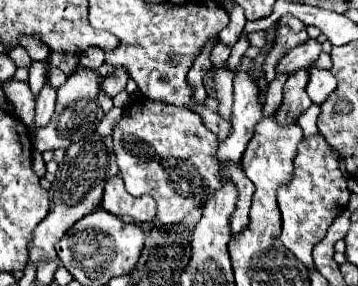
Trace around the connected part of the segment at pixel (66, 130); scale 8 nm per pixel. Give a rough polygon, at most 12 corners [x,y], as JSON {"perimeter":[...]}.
{"perimeter":[[78,69],[58,87],[48,127],[34,149],[68,149],[94,133],[100,75]]}

